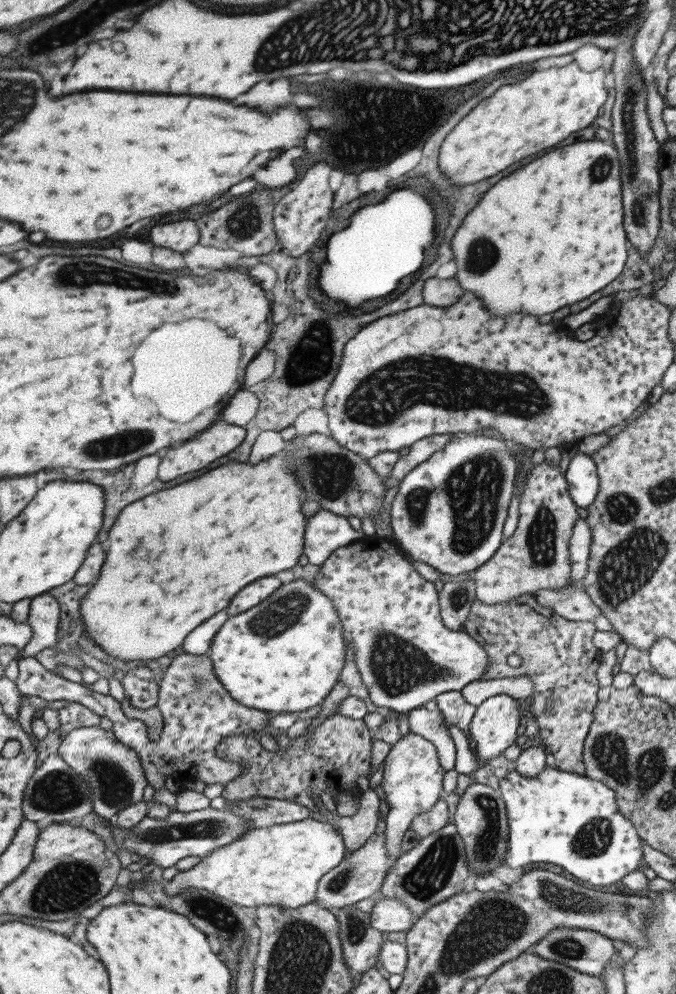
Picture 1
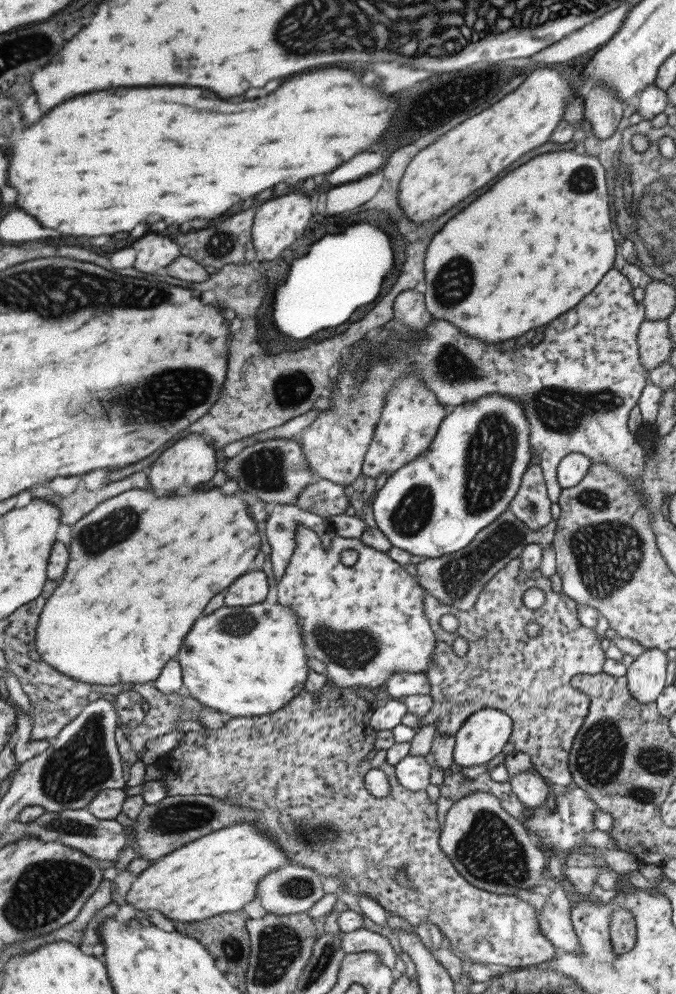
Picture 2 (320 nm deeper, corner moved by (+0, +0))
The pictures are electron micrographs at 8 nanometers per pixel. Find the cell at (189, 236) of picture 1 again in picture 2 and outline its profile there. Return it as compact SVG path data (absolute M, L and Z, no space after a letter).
M147 234L133 242L130 246L135 250L132 268L147 274L161 274L165 267L180 255L179 247L173 240Z

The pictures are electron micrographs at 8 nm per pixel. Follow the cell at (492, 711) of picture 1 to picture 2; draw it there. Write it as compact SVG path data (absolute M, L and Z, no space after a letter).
M481 708L472 712L453 735L452 760L454 767L472 767L488 763L503 750L511 734L512 720L496 708Z

